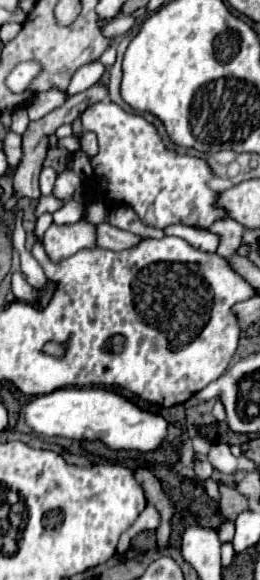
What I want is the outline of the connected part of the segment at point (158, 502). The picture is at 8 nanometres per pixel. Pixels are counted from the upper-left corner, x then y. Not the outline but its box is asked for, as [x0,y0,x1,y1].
[135,468,173,546]

